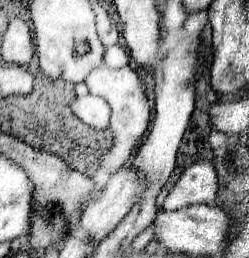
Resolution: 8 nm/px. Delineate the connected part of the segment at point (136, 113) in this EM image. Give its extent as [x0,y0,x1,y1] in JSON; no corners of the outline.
[85,66,149,174]

